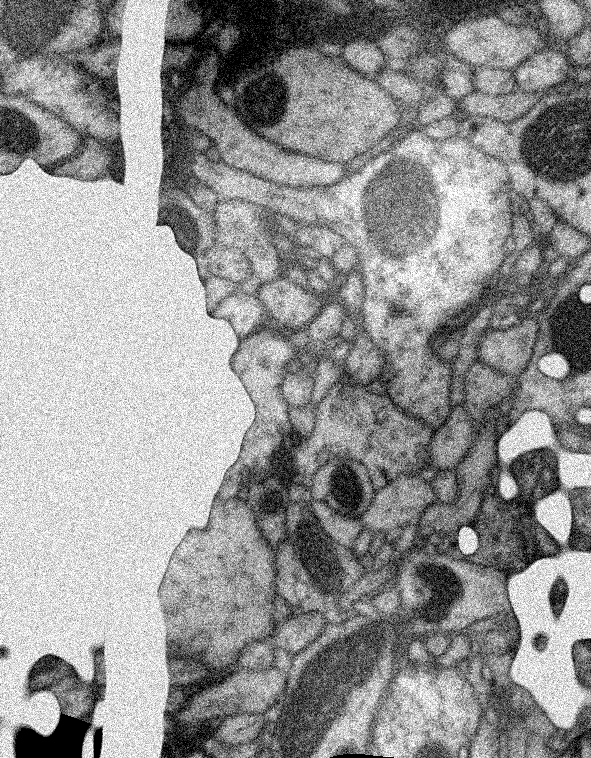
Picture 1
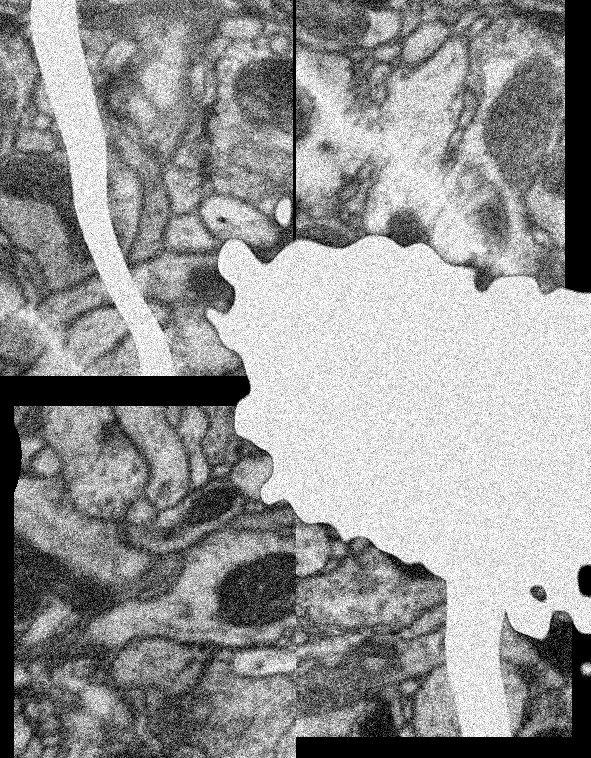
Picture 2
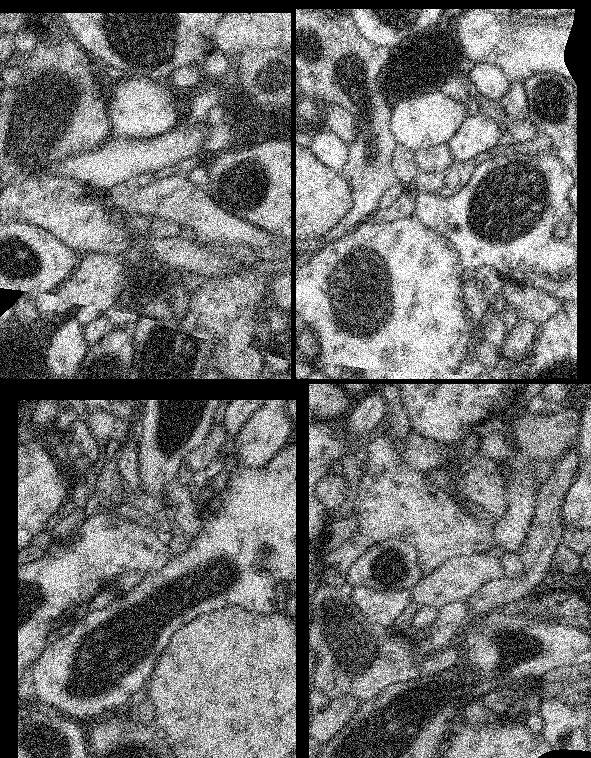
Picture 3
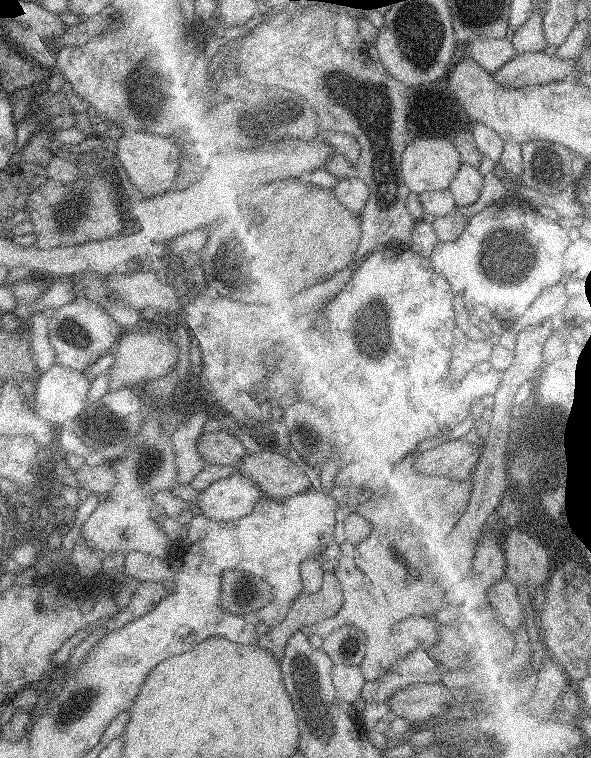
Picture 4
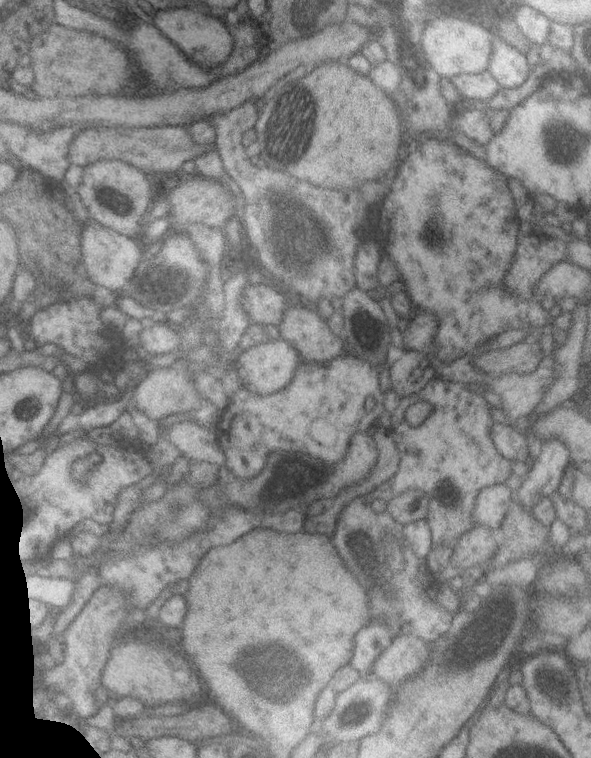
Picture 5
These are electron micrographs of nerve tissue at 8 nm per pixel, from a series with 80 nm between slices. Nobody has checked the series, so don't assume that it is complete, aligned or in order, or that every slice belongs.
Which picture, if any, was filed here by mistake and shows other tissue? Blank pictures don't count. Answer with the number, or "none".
2

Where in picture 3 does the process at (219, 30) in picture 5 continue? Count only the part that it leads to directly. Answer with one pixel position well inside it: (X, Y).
(143, 108)

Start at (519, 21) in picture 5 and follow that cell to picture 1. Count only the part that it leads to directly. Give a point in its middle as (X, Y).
(567, 17)

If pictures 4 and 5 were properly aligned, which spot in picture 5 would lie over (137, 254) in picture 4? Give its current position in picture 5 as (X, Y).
(166, 110)

